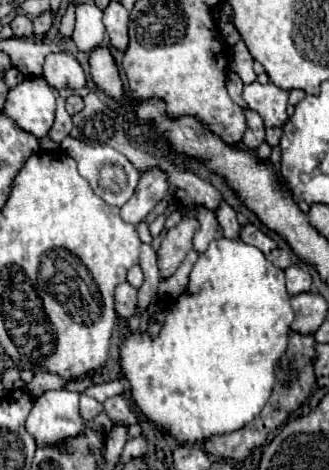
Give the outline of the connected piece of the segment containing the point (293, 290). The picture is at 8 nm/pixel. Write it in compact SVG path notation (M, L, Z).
M303 266L285 268L285 278L287 278L287 292L291 296L309 292L309 288L311 288L311 274Z

